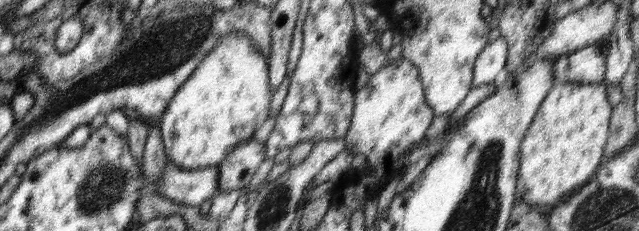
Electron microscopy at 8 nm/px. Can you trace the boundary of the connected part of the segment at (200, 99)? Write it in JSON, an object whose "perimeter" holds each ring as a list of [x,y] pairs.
{"perimeter":[[[233,31],[221,37],[221,41],[205,55],[202,63],[185,81],[169,101],[160,122],[160,135],[167,160],[188,171],[218,166],[238,145],[253,140],[253,135],[268,117],[272,97],[269,86],[269,64],[266,56],[255,49],[251,39],[243,31]]]}

